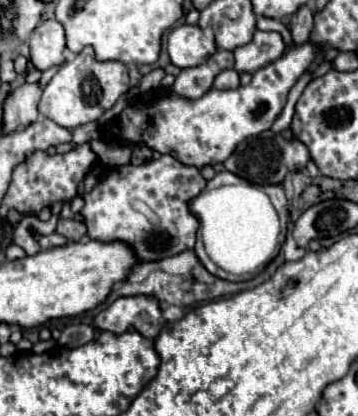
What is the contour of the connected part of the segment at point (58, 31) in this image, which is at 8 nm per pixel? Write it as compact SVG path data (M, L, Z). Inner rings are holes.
M43 20L31 34L31 62L43 72L65 62L65 32L57 20Z

